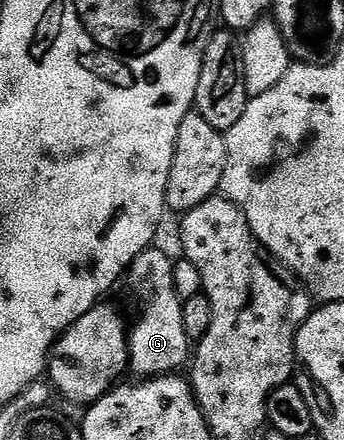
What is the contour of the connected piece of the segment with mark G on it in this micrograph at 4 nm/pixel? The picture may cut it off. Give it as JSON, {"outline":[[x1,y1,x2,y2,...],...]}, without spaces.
{"outline":[[148,247,135,256,135,261,129,266,129,277,139,288,143,296,143,310,130,326,127,335,127,355,129,369,140,378,146,379,158,375,171,375,189,361,189,334,183,325,183,307,181,298,175,294,173,283,173,261,167,258,156,247]]}

